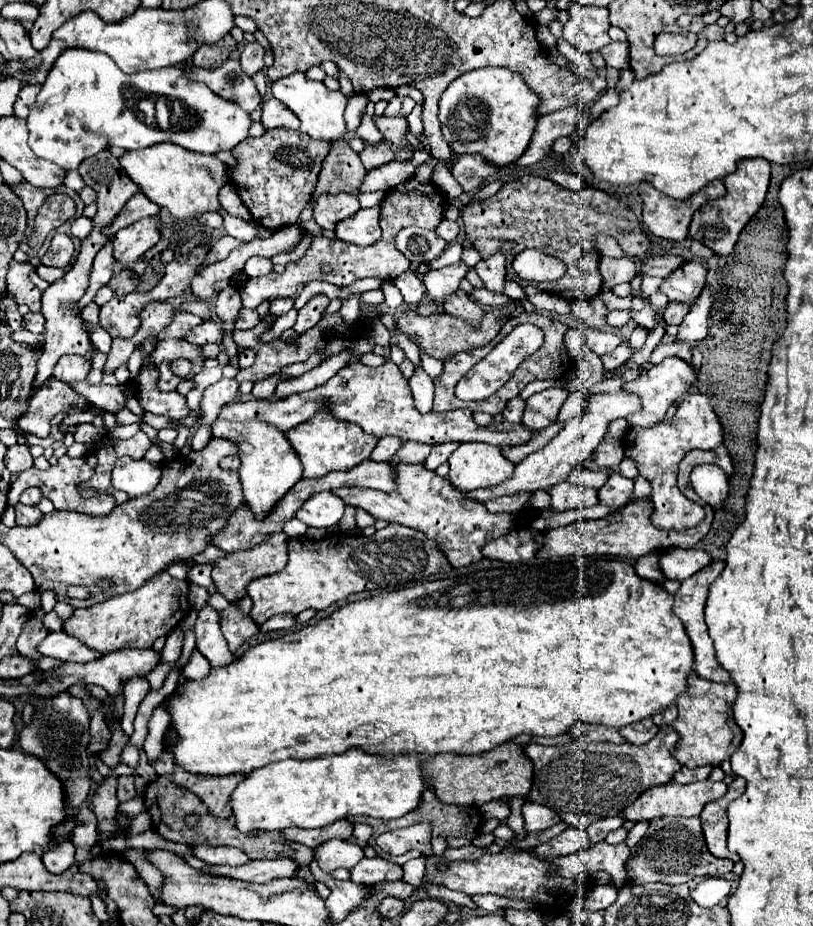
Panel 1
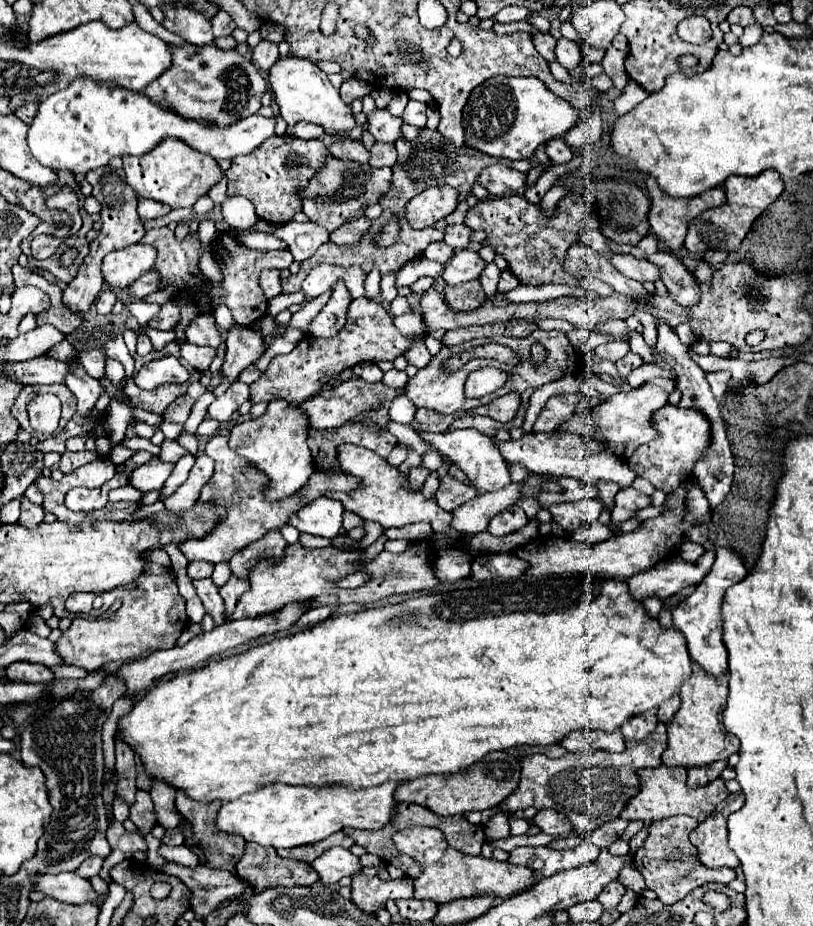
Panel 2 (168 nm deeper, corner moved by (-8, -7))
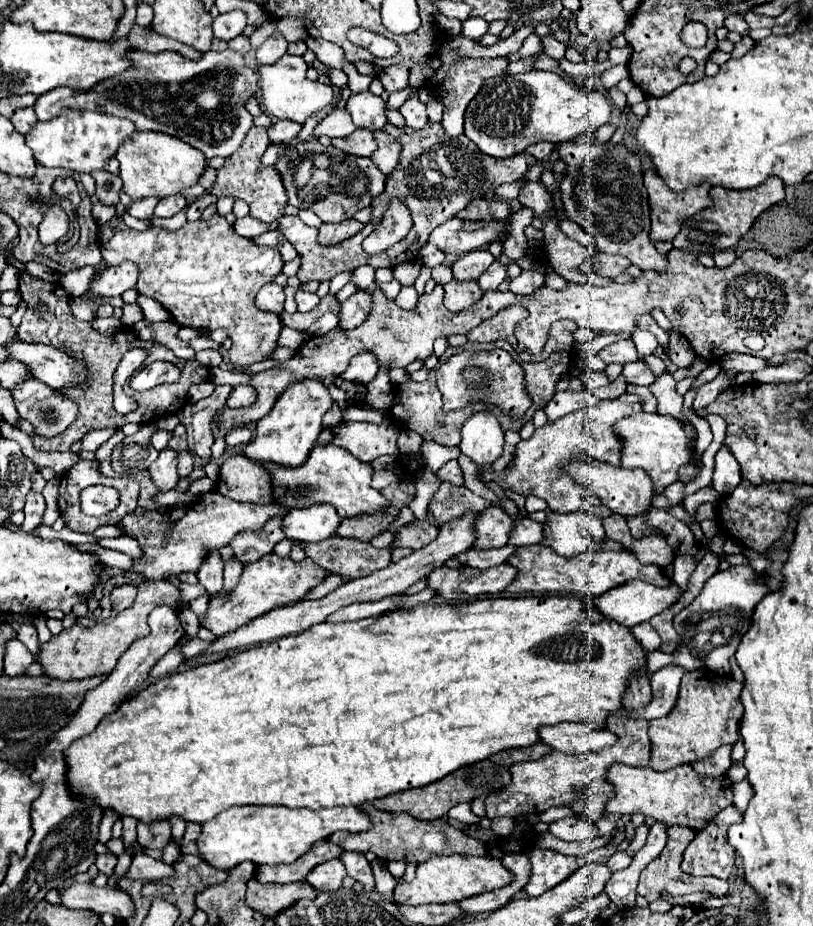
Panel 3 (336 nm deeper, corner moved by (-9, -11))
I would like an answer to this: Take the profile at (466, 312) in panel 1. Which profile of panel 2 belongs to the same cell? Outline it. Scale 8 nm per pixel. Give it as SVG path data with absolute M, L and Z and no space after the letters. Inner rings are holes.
M471 280L459 286L445 286L445 300L457 312L469 312L479 308L485 302L485 294L481 290L479 280Z

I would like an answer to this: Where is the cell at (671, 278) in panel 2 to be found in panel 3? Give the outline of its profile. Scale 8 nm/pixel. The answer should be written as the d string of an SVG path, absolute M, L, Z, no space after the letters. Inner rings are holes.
M592 132L580 134L576 140L564 142L556 148L558 160L566 164L564 170L564 180L560 184L560 196L564 204L564 214L572 222L578 222L596 242L596 248L606 254L618 254L628 258L634 266L640 270L652 268L652 270L664 270L666 256L658 254L654 248L652 240L648 238L650 234L650 214L648 214L648 194L642 184L642 168L640 168L640 158L626 148L624 144L612 144L612 142L598 142Z

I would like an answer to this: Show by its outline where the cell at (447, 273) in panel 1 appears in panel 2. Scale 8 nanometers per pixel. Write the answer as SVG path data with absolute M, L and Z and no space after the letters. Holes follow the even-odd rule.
M461 250L457 252L443 268L443 280L445 284L461 284L469 280L477 280L481 270L485 268L485 262L479 258L475 250Z

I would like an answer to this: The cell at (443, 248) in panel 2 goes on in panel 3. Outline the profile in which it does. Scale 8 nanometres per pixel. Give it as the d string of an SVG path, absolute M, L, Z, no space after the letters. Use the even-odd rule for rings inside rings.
M426 244L426 248L424 248L424 250L420 250L420 252L418 252L418 256L420 256L422 264L424 264L424 266L428 266L428 268L434 268L434 266L438 266L438 264L442 264L442 262L446 260L444 252L442 252L440 248L432 246L432 244Z

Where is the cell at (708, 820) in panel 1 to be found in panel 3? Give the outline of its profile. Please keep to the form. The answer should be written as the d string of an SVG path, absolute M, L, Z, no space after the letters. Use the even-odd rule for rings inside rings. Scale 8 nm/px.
M728 806L708 822L706 828L696 832L696 838L684 852L682 870L690 876L714 876L728 880L734 870L734 848L728 844L726 832L734 822L740 822L742 814Z

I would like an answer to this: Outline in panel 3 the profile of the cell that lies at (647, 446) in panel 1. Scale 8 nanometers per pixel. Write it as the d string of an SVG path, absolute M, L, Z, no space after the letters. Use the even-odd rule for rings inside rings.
M632 414L622 418L612 426L622 440L622 468L642 468L652 478L656 492L662 492L668 484L678 480L678 468L688 464L692 450L688 446L688 438L680 422L672 416L660 414Z

